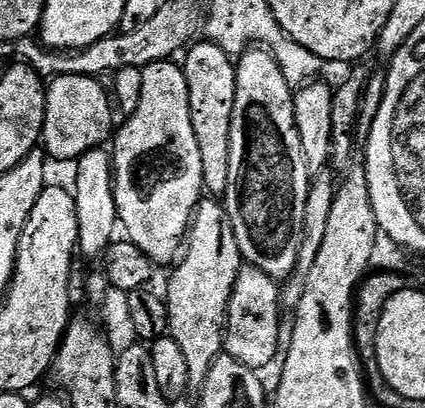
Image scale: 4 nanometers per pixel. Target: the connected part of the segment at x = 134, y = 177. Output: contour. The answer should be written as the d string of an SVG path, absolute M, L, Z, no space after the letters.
M174 61L149 63L142 68L144 89L140 89L140 105L136 105L134 112L125 120L126 124L117 128L112 139L114 196L121 230L126 230L125 238L135 243L155 265L173 264L179 258L194 210L204 195L204 165L200 161L200 145L196 145L196 129L192 129L188 81L185 70L176 64Z

